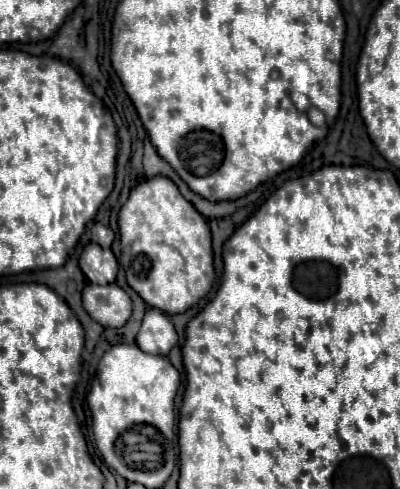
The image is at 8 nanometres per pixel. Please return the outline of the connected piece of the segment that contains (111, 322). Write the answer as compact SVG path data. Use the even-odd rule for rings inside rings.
M86 284L82 290L82 306L104 328L120 328L126 324L132 312L128 294L118 284Z

